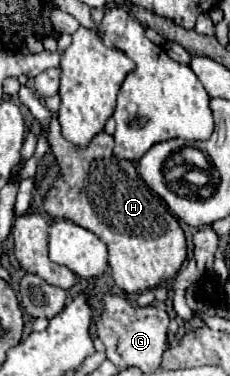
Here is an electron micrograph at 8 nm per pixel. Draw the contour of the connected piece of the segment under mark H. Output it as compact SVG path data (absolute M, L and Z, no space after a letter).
M54 114L48 128L48 142L60 166L60 174L44 196L42 210L56 220L72 220L106 242L112 278L124 292L144 292L146 288L156 288L172 280L186 260L184 232L178 220L168 212L168 206L154 196L138 176L134 164L114 156L114 138L106 132L98 132L86 148L74 146L62 138Z

